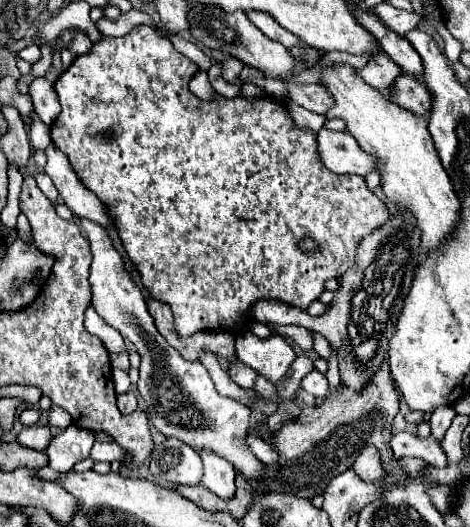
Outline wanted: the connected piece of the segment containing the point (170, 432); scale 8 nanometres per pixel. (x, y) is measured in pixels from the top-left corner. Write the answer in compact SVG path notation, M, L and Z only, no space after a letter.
M79 219L83 231L89 237L89 245L91 245L91 253L93 253L93 263L91 263L91 287L93 287L93 309L111 325L115 327L125 339L129 339L139 355L141 355L141 377L139 377L139 393L149 409L149 421L157 427L157 431L161 431L165 437L175 437L187 445L191 445L195 451L207 449L215 455L221 455L223 459L227 459L249 483L261 479L265 465L251 455L251 451L247 451L247 443L243 443L243 439L247 439L249 433L249 415L251 409L247 409L245 405L241 405L235 399L227 399L221 397L207 373L207 369L201 363L189 363L187 359L183 359L165 339L163 335L159 335L159 331L155 331L155 323L147 311L147 303L145 297L139 289L139 285L133 281L131 273L125 271L125 261L123 257L115 251L107 231L103 227L99 227L97 223L91 223L89 219Z

